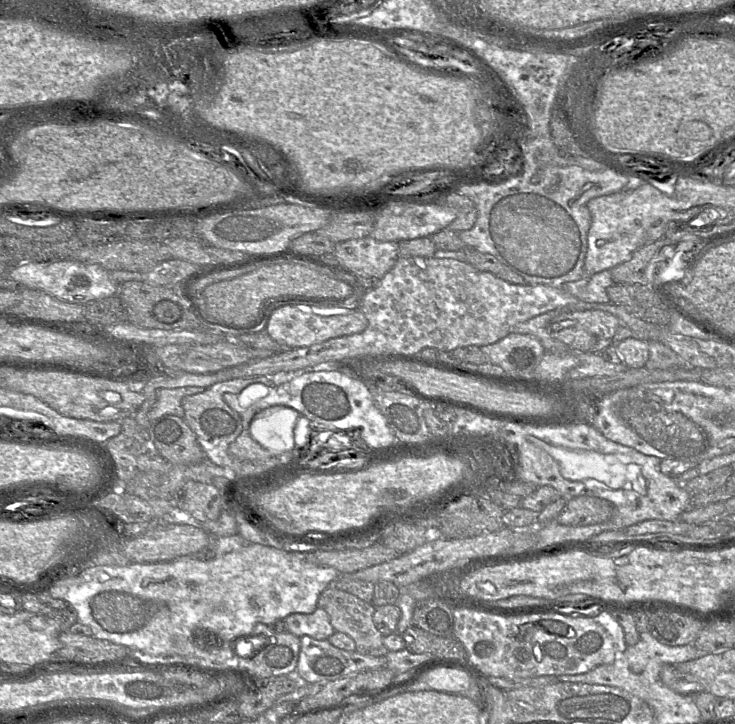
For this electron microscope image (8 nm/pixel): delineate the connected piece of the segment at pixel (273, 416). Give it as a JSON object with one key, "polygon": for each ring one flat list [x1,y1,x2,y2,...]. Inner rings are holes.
{"polygon":[[268,407,251,421,250,436,274,455,292,451,295,447,294,428,298,418,299,413,290,407]]}

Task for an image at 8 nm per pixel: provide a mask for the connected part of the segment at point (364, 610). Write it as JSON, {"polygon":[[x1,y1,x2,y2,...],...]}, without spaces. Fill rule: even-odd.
{"polygon":[[329,585,320,594,318,607,327,612,335,632,344,633,354,640,358,653,386,656,389,650,373,621,376,607,334,585]]}

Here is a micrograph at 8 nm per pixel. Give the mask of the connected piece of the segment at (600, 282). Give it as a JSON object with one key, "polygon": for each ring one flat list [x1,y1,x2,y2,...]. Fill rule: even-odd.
{"polygon":[[604,270,592,276,564,283,561,288,567,293,587,303,609,303,607,288,614,284,610,270]]}

